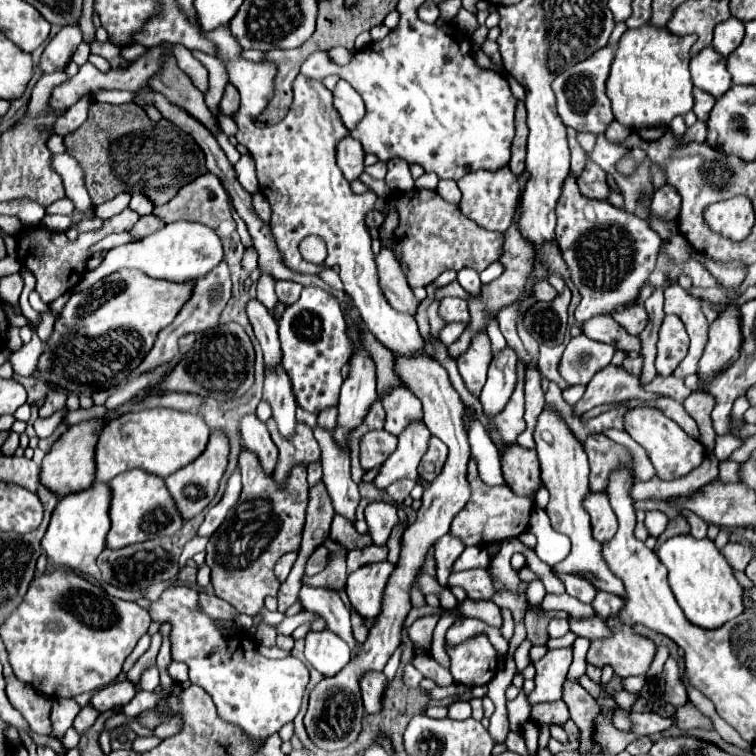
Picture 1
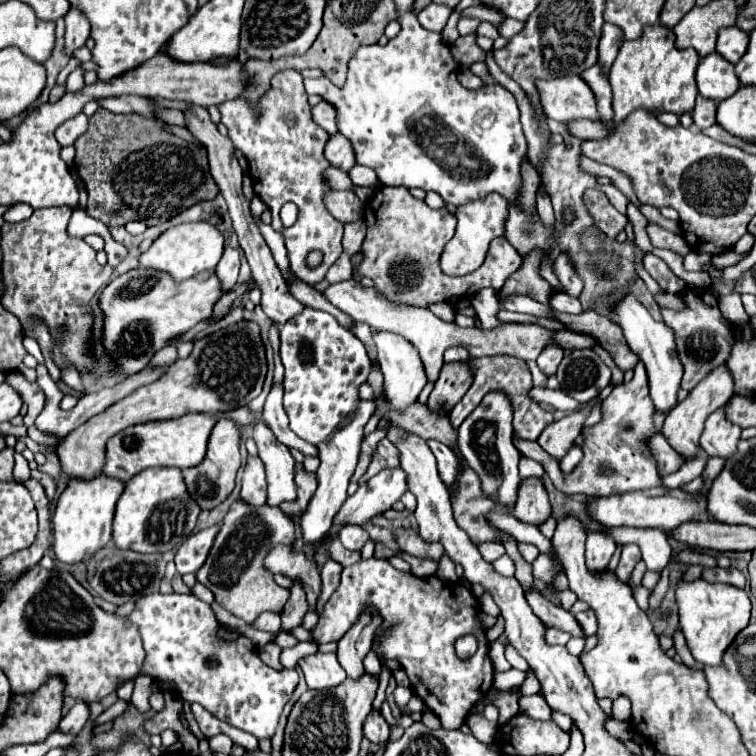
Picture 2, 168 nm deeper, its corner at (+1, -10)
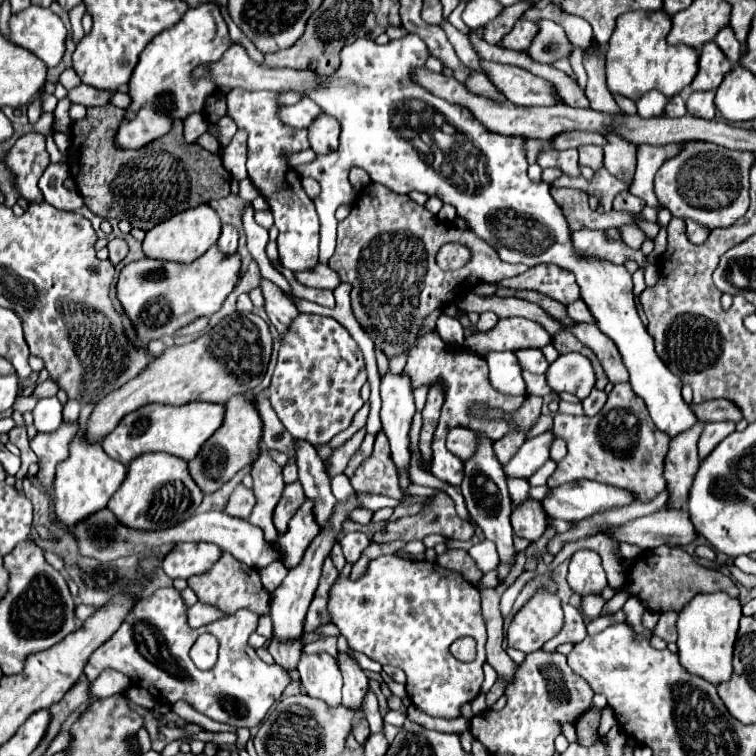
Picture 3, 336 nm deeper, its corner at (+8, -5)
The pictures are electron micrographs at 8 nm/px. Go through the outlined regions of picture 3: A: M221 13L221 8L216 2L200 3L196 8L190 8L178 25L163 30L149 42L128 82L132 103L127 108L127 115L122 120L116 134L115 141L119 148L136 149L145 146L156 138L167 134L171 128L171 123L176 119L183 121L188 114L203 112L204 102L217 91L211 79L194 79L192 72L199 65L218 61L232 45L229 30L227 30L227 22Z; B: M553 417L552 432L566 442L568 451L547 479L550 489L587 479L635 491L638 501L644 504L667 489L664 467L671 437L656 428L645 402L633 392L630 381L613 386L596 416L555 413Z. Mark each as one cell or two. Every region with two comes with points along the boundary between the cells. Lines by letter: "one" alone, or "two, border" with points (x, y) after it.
A: one
B: one

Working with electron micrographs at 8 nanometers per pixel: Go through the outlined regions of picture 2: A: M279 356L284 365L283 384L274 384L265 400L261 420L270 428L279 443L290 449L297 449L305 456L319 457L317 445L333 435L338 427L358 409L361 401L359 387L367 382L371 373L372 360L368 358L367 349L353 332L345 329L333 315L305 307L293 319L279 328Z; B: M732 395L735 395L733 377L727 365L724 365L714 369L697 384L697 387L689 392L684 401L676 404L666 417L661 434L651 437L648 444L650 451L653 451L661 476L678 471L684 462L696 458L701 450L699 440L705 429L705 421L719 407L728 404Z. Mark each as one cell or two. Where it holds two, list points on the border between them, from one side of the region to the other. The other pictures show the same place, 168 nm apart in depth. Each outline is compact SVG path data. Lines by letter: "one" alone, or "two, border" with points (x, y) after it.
A: two, border (283, 384), (282, 405), (288, 419), (289, 428), (300, 438), (312, 442), (316, 446)
B: two, border (661, 434), (684, 457), (685, 461)

